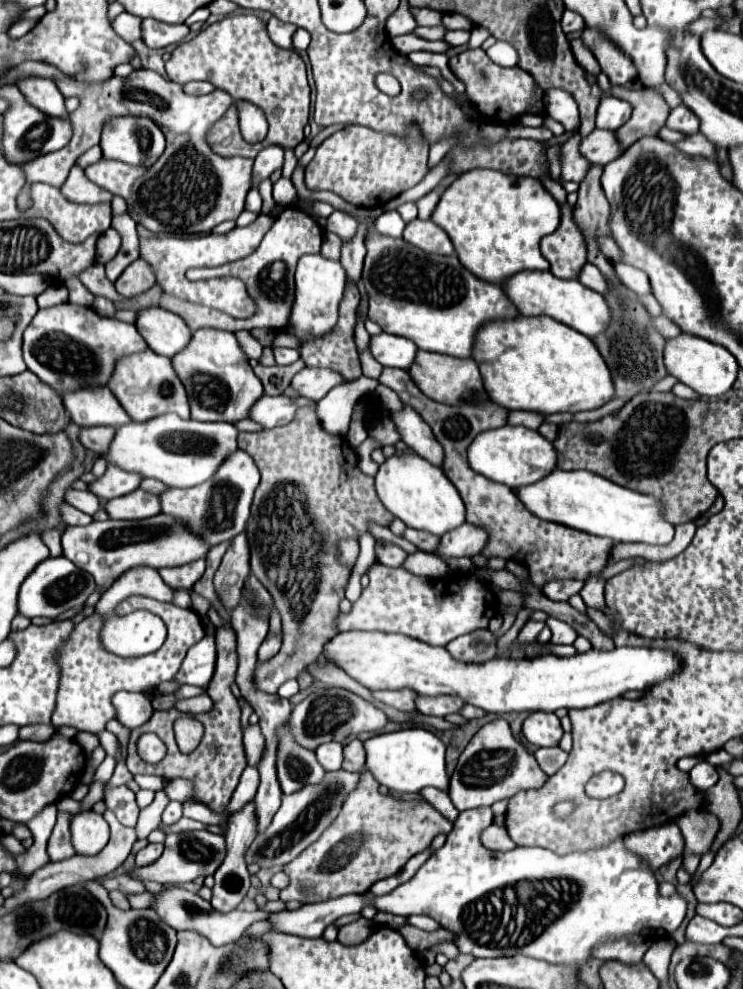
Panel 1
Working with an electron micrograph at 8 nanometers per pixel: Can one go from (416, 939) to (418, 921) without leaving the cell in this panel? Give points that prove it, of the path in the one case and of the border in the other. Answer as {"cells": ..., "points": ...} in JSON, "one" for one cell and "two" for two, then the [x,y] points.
{"cells":"two","points":[[407,923],[410,923],[412,926],[415,926],[416,928],[425,931],[436,931],[439,930],[441,927]]}

